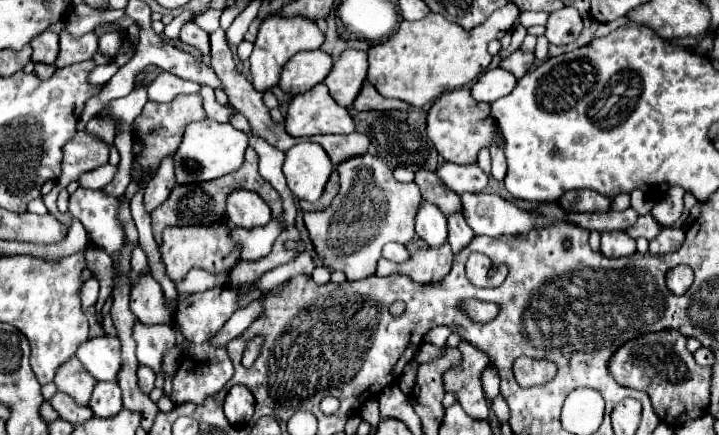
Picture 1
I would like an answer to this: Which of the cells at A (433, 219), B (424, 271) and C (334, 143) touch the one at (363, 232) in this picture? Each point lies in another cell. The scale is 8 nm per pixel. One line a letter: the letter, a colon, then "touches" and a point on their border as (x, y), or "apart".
A: touches (416, 216)
B: touches (377, 265)
C: touches (350, 158)

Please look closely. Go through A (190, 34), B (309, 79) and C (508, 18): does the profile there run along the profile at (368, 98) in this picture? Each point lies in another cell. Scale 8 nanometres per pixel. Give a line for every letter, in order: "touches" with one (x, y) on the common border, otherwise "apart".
A: apart
B: apart
C: touches (384, 96)

